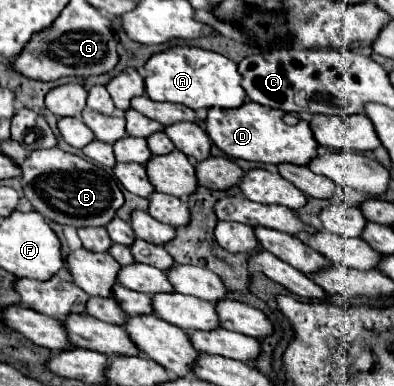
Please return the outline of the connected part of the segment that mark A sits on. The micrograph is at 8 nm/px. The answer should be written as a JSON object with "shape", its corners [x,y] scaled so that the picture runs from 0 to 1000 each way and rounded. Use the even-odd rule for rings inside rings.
{"shape":[[[444,119],[424,135],[393,140],[368,166],[368,228],[373,249],[393,264],[449,264],[480,275],[485,285],[505,280],[607,280],[622,264],[622,233],[612,223],[617,197],[602,181],[602,166],[581,150],[510,130]]]}

